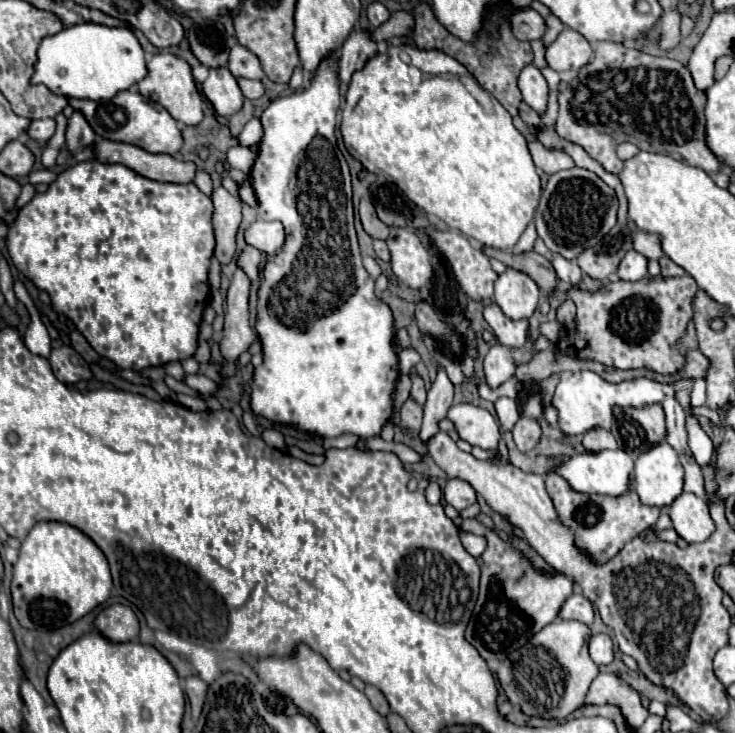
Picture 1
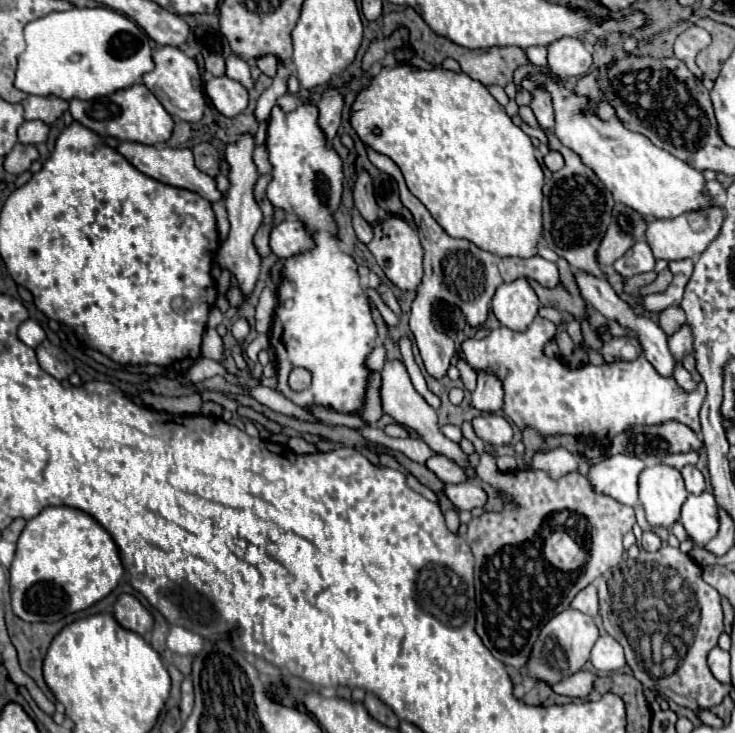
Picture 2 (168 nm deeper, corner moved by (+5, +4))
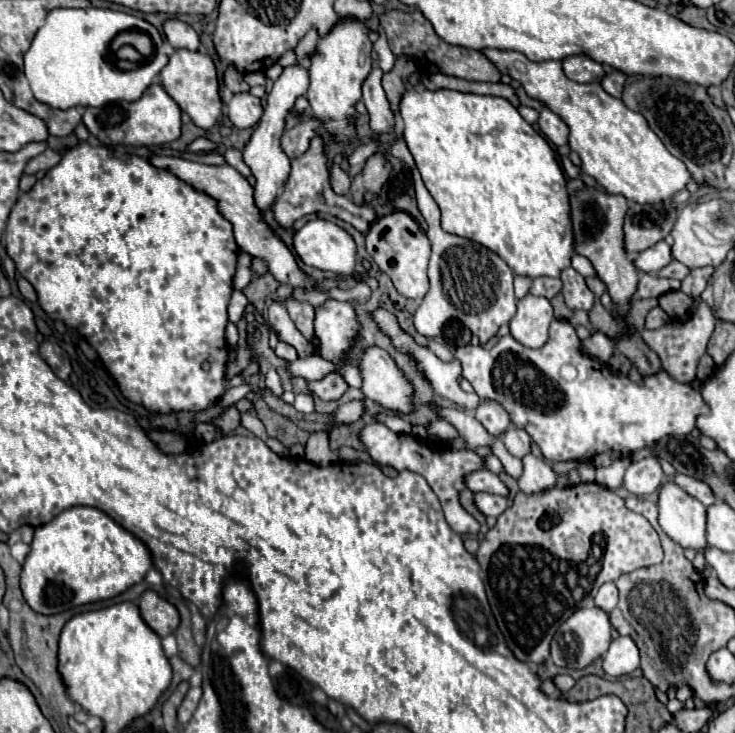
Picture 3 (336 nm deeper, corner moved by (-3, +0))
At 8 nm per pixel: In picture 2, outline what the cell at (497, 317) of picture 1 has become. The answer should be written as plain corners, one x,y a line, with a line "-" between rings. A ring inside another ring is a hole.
537,317
529,331
517,333
509,331
507,327
499,327
493,333
489,333
483,339
467,339
461,344
461,353
469,367
473,371
483,371
495,375
503,383
503,413
523,431
525,427
535,429
543,437
557,437
557,435
573,435
579,439
593,439
597,437
597,447
609,447
611,439
635,425
661,425
667,421
679,421
687,427
691,427
695,433
701,433
701,421
699,421
699,409
705,401
707,387
703,381
697,383
693,391
685,391
677,385
673,377
663,377
655,371
655,367
639,355
635,361
621,361
621,363
609,363
609,365
584,364
572,368
562,361
561,357
549,359
543,353
545,343
555,337
557,327
549,319

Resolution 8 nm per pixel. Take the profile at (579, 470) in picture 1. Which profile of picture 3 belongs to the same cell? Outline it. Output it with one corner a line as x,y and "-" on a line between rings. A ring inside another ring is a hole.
645,457
641,461
633,461
627,467
623,487
637,497
647,497
661,487
661,481
663,471
659,461
655,457

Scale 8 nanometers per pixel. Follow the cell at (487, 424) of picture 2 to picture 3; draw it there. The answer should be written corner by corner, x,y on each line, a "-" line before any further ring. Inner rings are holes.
511,425
511,427
505,431
505,435
503,435
503,443
505,443
505,447
509,449
511,455
515,455
515,457
523,457
523,455
529,453
531,437
529,437
523,429

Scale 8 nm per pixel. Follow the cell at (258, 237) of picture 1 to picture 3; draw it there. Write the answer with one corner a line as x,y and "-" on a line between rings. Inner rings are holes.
325,219
305,223
293,235
295,255
309,267
351,275
355,267
355,243
349,233

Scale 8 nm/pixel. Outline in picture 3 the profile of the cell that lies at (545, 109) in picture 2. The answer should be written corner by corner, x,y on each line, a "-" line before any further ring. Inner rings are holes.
547,107
541,109
539,129
541,129
541,133
543,133
553,145
567,145
569,129
567,129
565,121
563,121
559,115
555,115
551,109
547,109

